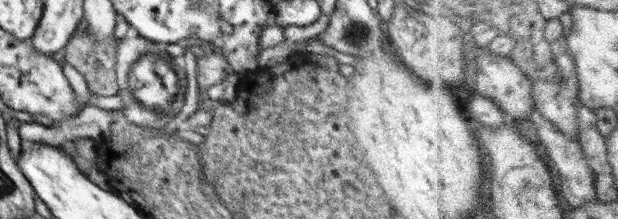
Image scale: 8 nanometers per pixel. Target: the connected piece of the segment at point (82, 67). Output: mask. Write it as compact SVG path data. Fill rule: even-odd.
M82 22L64 48L66 62L73 65L84 76L84 80L92 91L102 97L115 96L119 92L115 71L118 42L120 40L116 39L115 36L96 41L96 37L90 33L87 24Z

